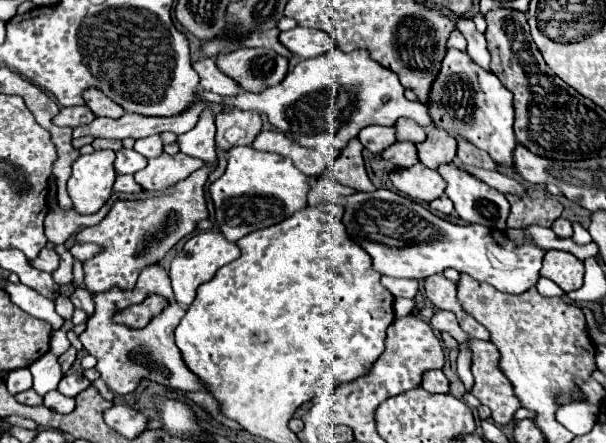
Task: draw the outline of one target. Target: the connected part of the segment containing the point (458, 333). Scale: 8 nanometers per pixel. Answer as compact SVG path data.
M437 310L431 318L431 326L439 332L447 332L451 334L459 344L463 344L465 340L469 340L469 336L465 336L465 332L459 328L457 318L453 316L453 312L445 312L445 310Z

